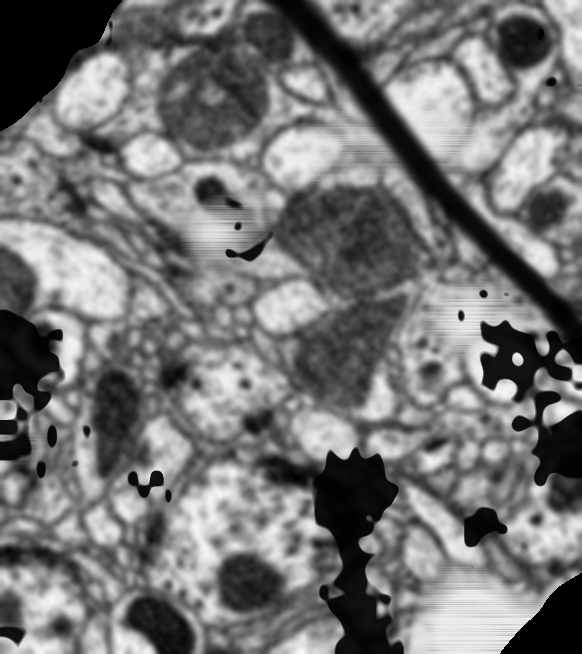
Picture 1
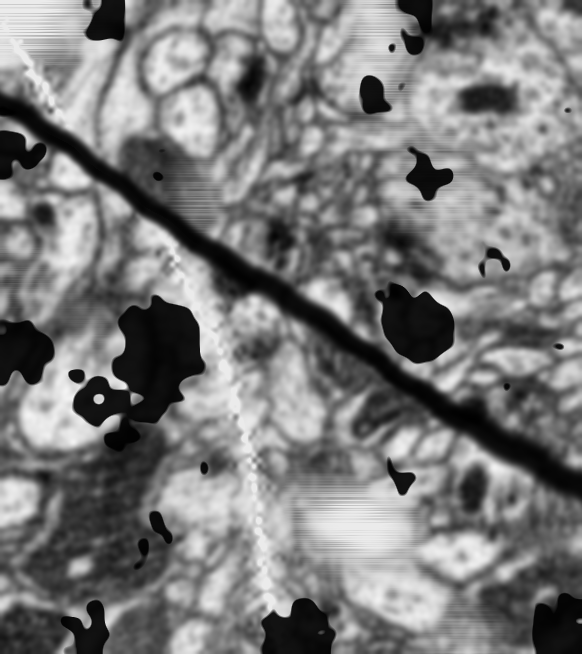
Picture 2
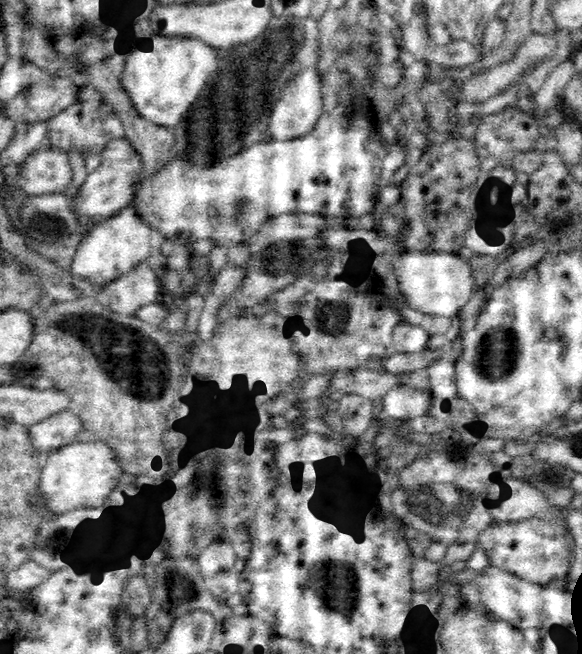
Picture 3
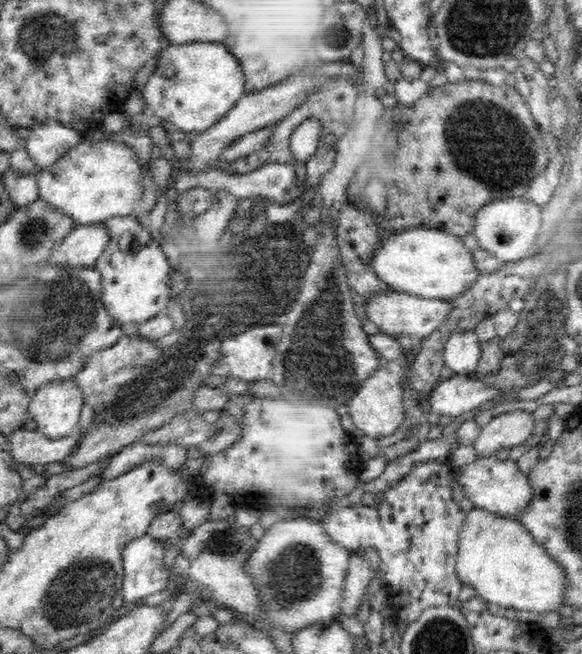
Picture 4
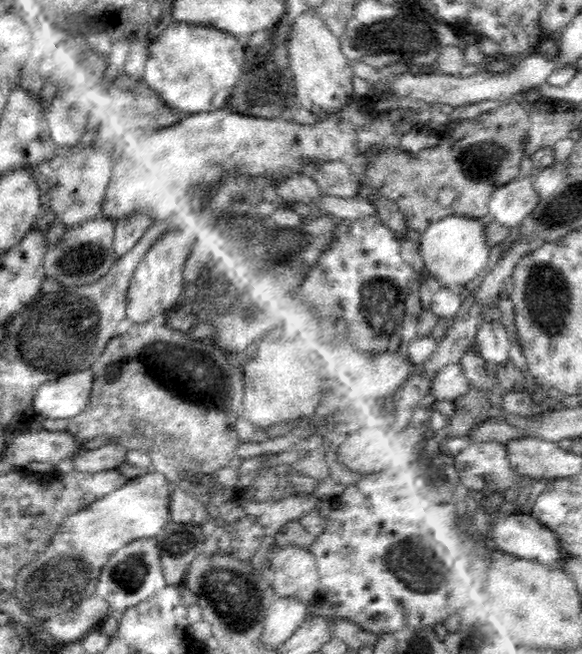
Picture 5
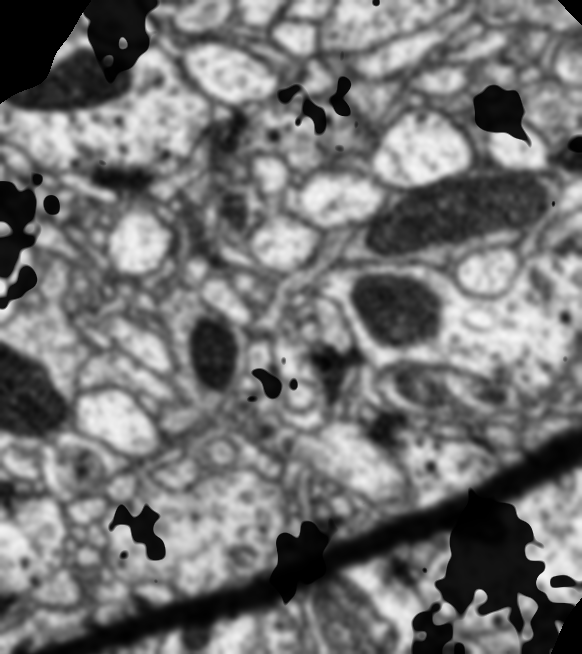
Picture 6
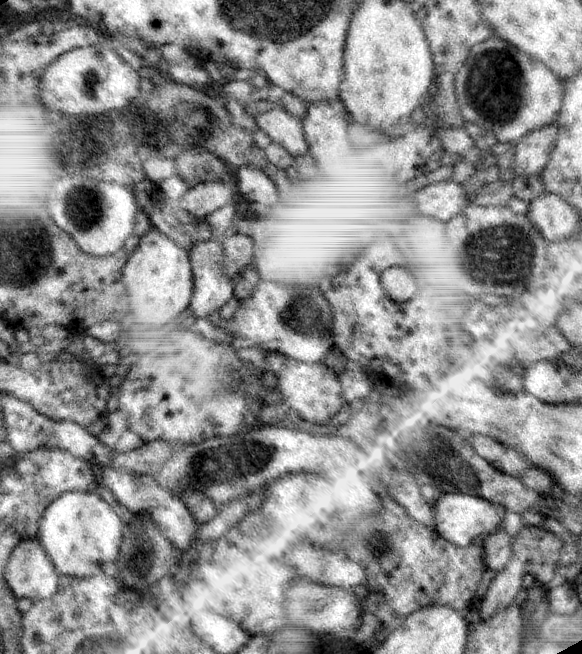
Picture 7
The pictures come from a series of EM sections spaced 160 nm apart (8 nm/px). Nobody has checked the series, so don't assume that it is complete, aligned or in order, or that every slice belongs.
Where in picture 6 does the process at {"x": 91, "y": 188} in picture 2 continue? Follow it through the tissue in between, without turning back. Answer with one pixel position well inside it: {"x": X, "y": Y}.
{"x": 299, "y": 40}

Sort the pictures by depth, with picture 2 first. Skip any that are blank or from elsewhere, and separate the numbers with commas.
2, 7, 4, 1, 5, 3, 6

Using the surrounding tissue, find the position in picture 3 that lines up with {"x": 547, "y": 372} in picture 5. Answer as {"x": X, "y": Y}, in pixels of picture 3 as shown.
{"x": 487, "y": 402}

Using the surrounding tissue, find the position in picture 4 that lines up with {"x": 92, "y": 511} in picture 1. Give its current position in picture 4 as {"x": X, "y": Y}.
{"x": 324, "y": 642}

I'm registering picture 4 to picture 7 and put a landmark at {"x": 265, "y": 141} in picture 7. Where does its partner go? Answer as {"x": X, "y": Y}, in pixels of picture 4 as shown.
{"x": 474, "y": 418}

